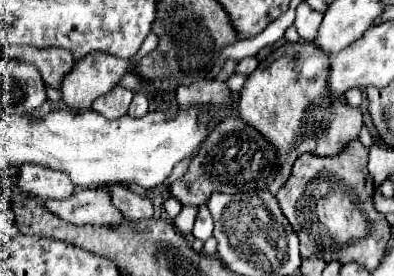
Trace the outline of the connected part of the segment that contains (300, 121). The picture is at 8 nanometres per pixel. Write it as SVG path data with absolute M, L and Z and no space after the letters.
M287 43L267 55L241 89L239 117L255 127L277 151L279 173L269 185L271 193L277 193L287 183L299 155L339 155L363 127L361 111L349 107L341 95L333 99L327 91L327 67L329 53L313 47L313 43Z

